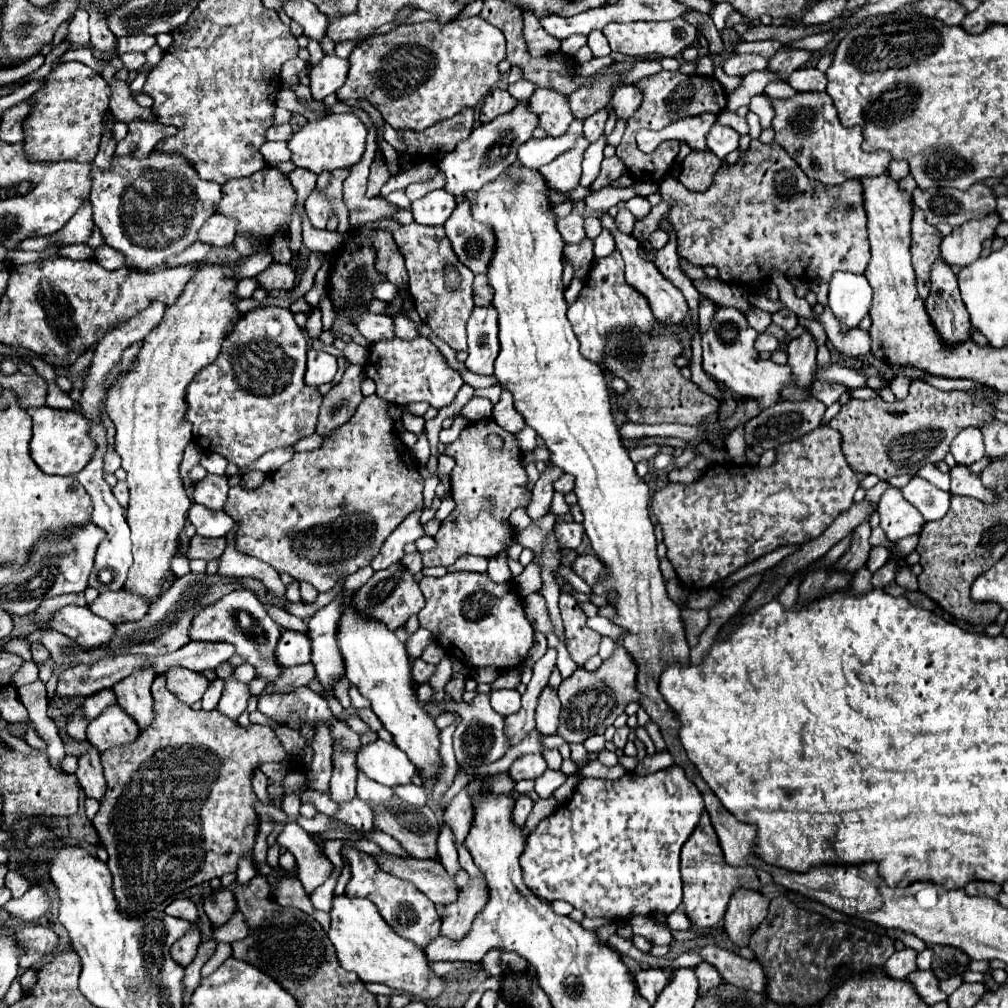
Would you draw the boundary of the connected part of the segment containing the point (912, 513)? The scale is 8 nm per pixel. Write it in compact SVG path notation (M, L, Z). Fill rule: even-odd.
M891 488L881 496L877 512L881 516L879 526L891 542L917 534L923 528L921 514L915 508L911 508L911 504L903 498L899 488Z

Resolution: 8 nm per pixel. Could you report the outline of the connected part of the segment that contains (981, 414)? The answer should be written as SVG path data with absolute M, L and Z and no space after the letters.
M913 380L909 396L889 404L877 400L849 400L839 414L829 422L843 436L843 454L855 472L875 474L889 480L901 474L917 474L925 464L935 464L945 458L949 444L965 426L981 426L991 416L993 406L983 398L971 398L967 392L943 392L927 382Z

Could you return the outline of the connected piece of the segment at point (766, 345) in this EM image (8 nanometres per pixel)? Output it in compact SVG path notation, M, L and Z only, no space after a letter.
M763 332L763 334L759 334L759 336L757 336L757 340L755 340L755 348L757 348L759 352L763 352L763 350L773 352L773 350L777 350L777 348L779 348L779 342L775 340L775 336L771 336L771 334Z

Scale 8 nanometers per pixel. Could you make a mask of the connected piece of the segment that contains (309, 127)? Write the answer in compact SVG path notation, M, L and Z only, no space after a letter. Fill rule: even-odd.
M329 114L319 120L307 122L303 128L293 132L287 146L291 150L291 162L295 166L321 174L323 170L349 168L357 164L365 152L365 138L367 126L355 114Z

